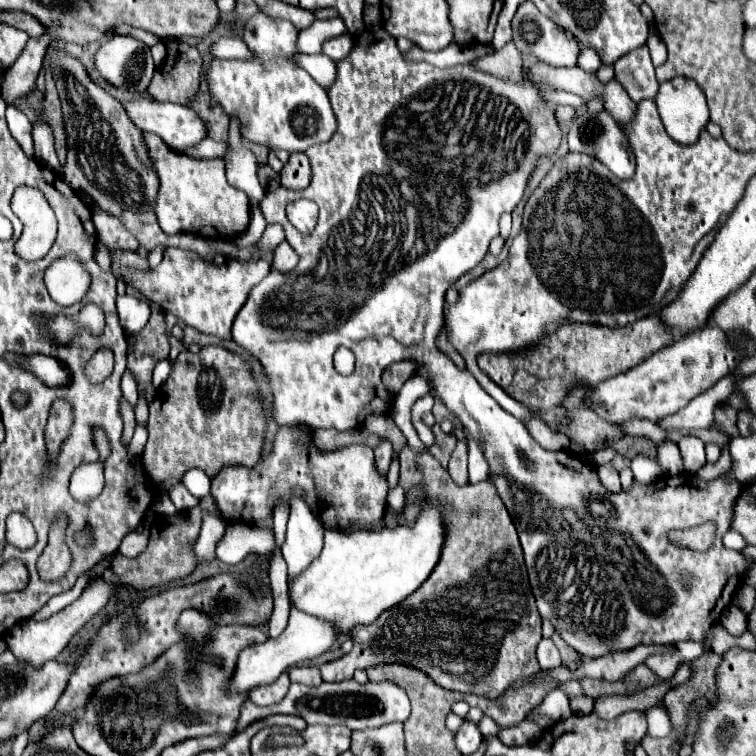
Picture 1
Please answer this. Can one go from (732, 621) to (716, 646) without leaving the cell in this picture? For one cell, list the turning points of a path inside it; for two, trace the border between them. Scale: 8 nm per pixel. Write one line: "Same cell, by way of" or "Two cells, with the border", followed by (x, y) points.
Two cells, with the border (719, 623), (735, 638), (740, 637), (744, 633)

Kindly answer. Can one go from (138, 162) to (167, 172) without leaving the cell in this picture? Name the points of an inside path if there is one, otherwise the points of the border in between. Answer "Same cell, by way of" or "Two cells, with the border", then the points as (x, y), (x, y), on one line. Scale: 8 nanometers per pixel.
Two cells, with the border (144, 131), (144, 140), (148, 145), (153, 167), (156, 169), (159, 178), (156, 216), (160, 223), (160, 228), (169, 235), (195, 234), (211, 239)

